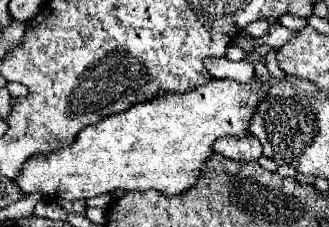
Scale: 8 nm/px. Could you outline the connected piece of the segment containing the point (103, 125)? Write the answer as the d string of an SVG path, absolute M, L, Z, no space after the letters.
M256 76L250 78L246 84L232 82L232 80L210 80L204 86L194 86L184 94L162 94L154 100L136 104L120 114L108 116L94 126L86 126L76 140L60 150L54 150L44 156L32 156L22 174L16 178L16 184L22 194L42 192L50 198L60 200L86 200L100 194L112 194L114 190L122 192L140 192L140 190L160 190L166 196L176 196L200 180L200 174L206 166L206 160L214 154L212 144L224 136L248 136L250 118L256 112L258 102L268 94L270 86L260 82Z

